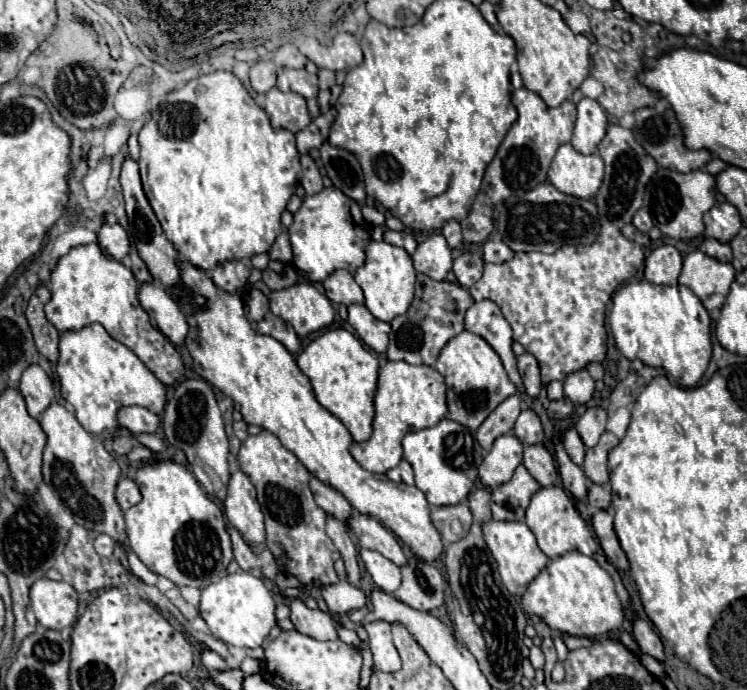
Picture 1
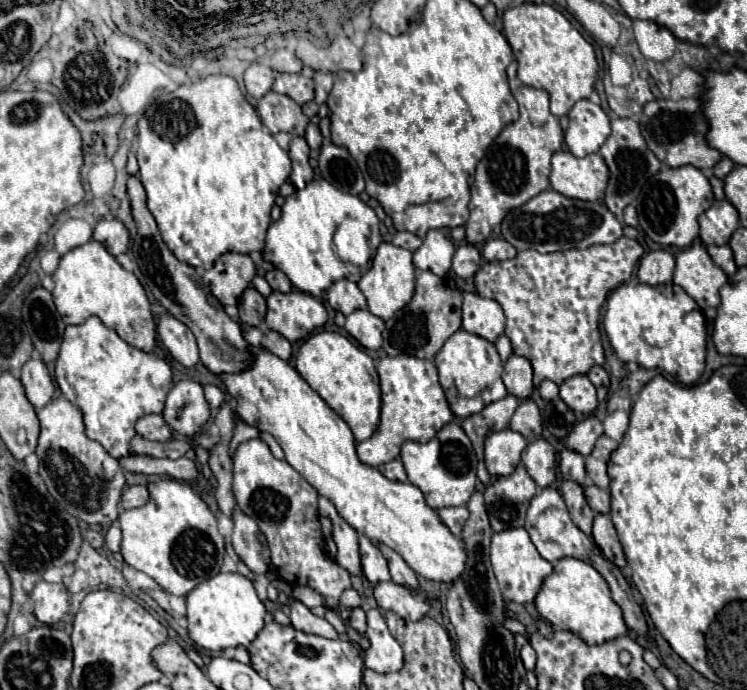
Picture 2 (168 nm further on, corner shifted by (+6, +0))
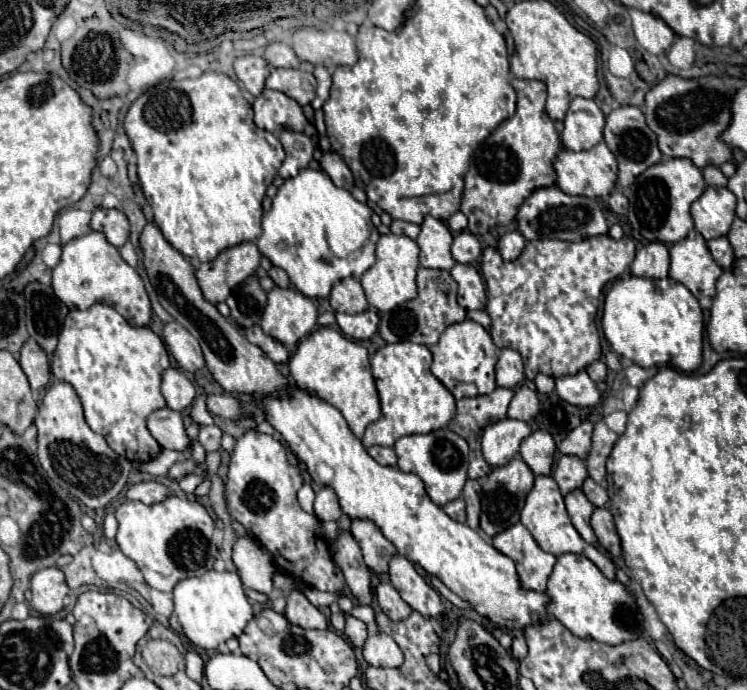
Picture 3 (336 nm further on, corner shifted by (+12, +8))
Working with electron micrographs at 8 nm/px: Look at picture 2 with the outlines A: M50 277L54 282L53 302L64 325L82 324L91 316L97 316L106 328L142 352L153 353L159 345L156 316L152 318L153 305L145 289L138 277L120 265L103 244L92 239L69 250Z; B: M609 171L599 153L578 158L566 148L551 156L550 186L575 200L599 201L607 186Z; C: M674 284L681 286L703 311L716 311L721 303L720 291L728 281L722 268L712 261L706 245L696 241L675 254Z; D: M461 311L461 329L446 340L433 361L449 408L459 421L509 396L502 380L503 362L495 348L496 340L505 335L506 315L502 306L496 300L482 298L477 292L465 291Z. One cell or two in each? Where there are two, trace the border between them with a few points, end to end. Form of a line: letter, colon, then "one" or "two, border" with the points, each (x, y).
A: one
B: one
C: one
D: two, border (461, 329), (463, 328), (471, 333), (475, 333), (494, 344)

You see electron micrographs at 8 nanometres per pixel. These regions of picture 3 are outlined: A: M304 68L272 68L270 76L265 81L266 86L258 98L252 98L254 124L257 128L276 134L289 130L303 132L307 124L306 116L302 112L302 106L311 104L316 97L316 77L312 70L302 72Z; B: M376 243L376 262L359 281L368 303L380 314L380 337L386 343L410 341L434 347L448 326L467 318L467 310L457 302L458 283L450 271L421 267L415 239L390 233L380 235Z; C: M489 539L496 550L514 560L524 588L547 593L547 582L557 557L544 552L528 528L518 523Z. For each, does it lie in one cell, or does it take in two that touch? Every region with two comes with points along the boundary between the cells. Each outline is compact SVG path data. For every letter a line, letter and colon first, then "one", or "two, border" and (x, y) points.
A: two, border (265, 88), (268, 87), (285, 93), (301, 107)
B: two, border (420, 267), (416, 270), (415, 296), (380, 314)
C: one

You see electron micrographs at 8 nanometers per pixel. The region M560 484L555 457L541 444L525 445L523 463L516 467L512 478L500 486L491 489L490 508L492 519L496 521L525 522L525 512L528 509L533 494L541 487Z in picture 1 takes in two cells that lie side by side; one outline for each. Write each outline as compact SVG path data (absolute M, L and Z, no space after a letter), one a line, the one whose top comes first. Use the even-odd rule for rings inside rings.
M541 444L525 445L523 465L540 487L560 484L555 457Z
M520 463L508 482L491 489L492 519L525 522L525 512L531 498L540 488L540 484L529 474L523 463Z

